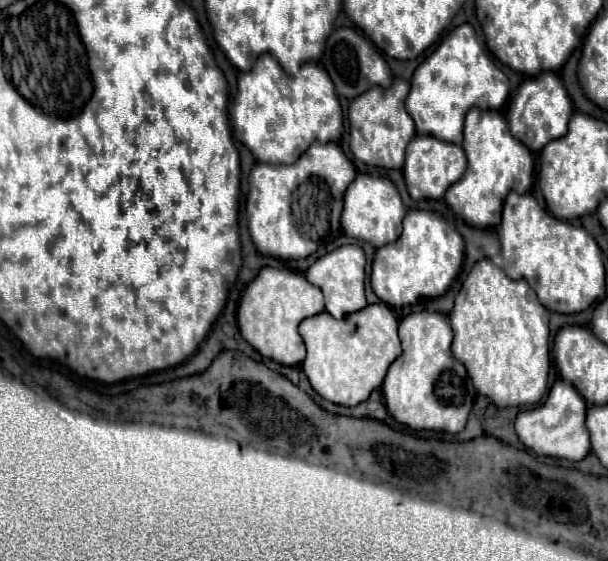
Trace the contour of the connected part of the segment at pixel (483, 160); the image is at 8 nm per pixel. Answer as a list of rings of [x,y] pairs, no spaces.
[[[473,107],[465,117],[465,141],[463,149],[469,159],[469,167],[461,181],[453,183],[445,193],[447,205],[457,211],[469,225],[481,229],[495,229],[501,223],[501,207],[511,189],[526,193],[533,185],[535,163],[531,151],[513,139],[505,117],[499,111],[483,111]]]

